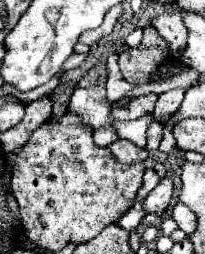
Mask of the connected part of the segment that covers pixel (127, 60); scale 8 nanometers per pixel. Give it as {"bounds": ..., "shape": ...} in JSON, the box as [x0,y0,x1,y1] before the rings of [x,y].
{"bounds":[119,25,171,83],"shape":[[[147,25],[143,29],[143,41],[135,49],[125,49],[119,55],[119,69],[127,83],[147,83],[151,81],[153,73],[159,69],[159,65],[167,63],[171,59],[169,55],[169,43],[157,33],[155,27]]]}

